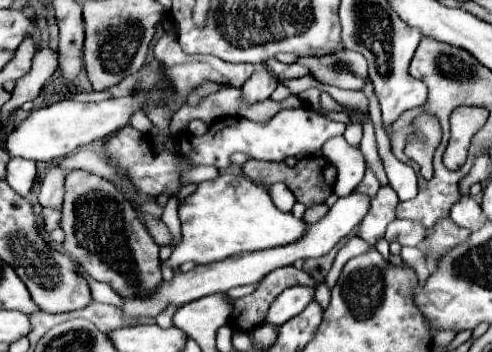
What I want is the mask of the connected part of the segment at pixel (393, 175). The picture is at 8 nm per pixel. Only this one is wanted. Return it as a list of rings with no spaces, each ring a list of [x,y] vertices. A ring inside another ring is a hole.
[[[368,84],[364,88],[364,94],[368,96],[370,100],[370,118],[374,122],[374,128],[376,128],[376,142],[378,142],[378,152],[380,152],[380,158],[384,162],[384,170],[386,170],[386,176],[390,180],[390,186],[396,190],[398,198],[400,200],[412,200],[418,192],[418,186],[416,186],[416,174],[414,170],[408,166],[408,164],[402,164],[392,152],[390,152],[390,140],[386,136],[386,132],[382,132],[382,124],[378,124],[380,120],[380,112],[378,112],[378,102],[374,100],[374,90],[372,90],[372,84]]]

